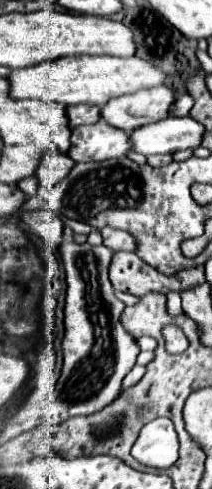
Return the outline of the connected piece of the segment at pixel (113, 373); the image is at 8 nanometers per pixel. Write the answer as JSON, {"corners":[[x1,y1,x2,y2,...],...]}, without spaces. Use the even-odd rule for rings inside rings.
{"corners":[[61,244,61,260,67,274,67,298,63,370,57,384,63,386,55,388,53,416,67,416,69,412,69,416,87,416,103,410,121,394,121,382,135,366,139,346,135,338,121,326,119,318,125,310,125,304,115,298,113,286,109,282,109,264,113,254,115,252,103,244]]}

